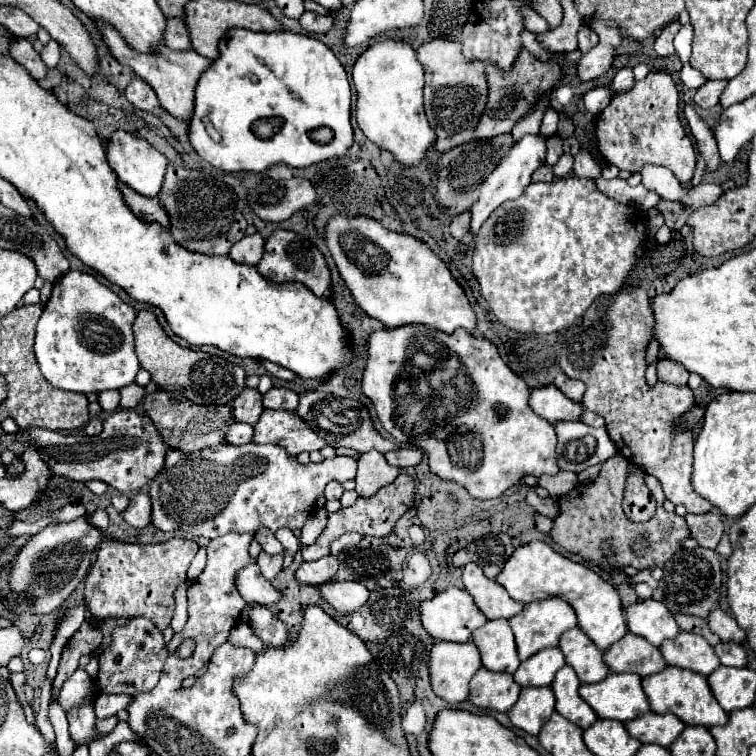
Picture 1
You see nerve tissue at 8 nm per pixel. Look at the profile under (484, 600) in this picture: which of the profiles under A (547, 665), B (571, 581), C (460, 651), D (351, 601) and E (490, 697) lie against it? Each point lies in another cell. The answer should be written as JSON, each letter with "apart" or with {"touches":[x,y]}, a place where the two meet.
{"A":"apart","B":{"touches":[507,592]},"C":"apart","D":"apart","E":"apart"}

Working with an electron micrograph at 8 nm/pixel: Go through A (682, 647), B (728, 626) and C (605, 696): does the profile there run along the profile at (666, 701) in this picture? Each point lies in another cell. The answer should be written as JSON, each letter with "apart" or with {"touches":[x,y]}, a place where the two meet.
{"A":{"touches":[689,670]},"B":"apart","C":{"touches":[645,694]}}

